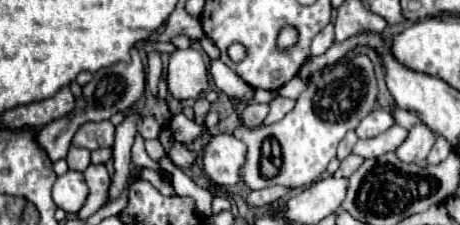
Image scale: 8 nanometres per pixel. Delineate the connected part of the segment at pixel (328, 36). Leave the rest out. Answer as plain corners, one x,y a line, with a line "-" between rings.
333,23
325,25
325,29
313,39
311,55
323,55
333,45

